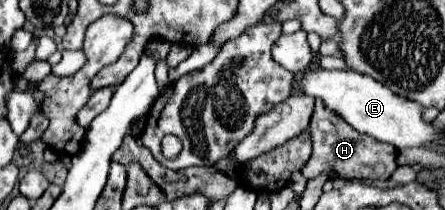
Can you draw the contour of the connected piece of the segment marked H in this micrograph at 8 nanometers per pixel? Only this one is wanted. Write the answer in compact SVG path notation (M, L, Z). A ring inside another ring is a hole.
M315 101L315 111L311 117L311 141L313 141L313 153L309 161L305 163L305 177L313 179L323 171L335 171L335 177L343 179L359 179L359 181L387 181L391 173L395 171L397 163L397 149L389 143L381 143L369 135L357 133L351 125L345 125L341 117L337 117L333 111L325 109L321 101Z

